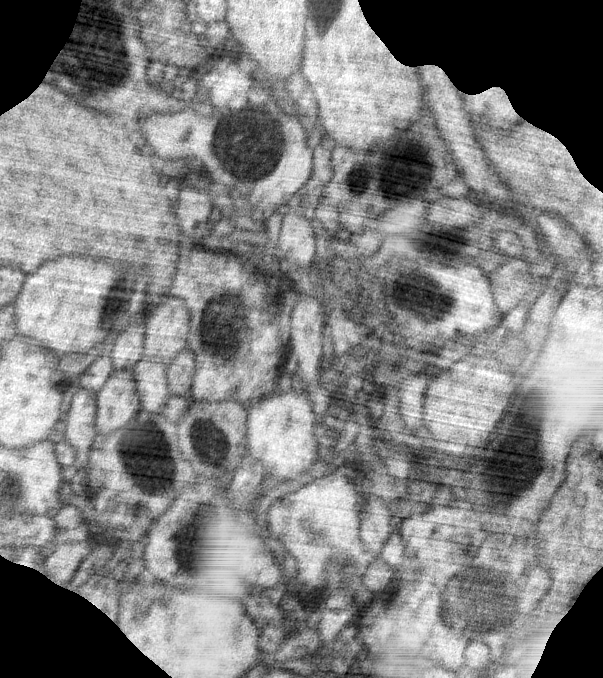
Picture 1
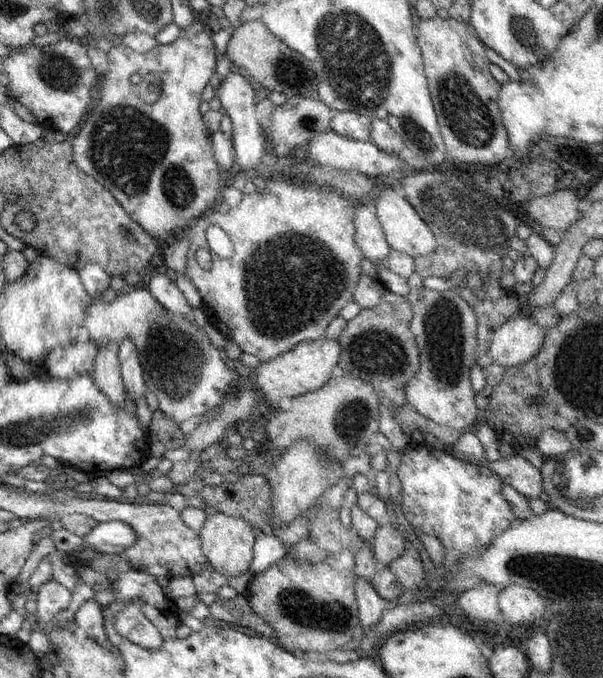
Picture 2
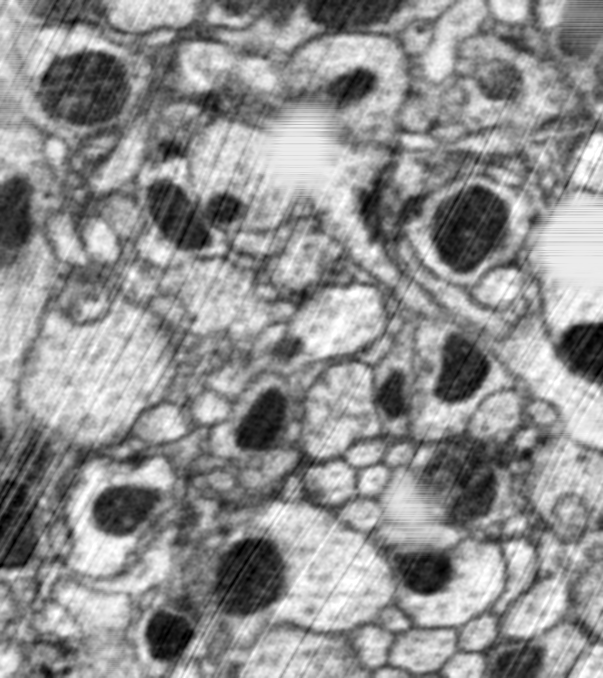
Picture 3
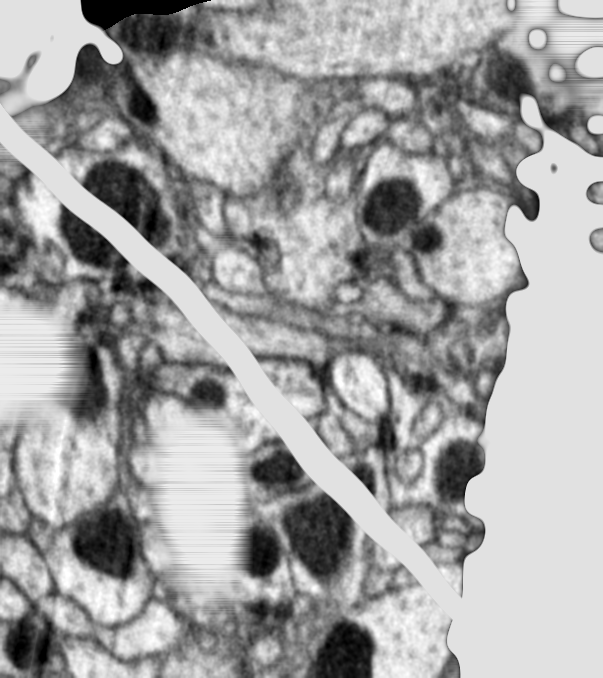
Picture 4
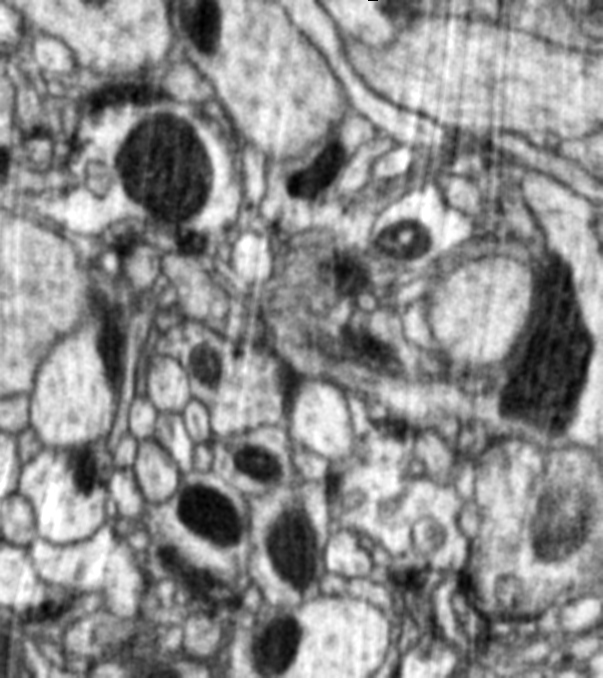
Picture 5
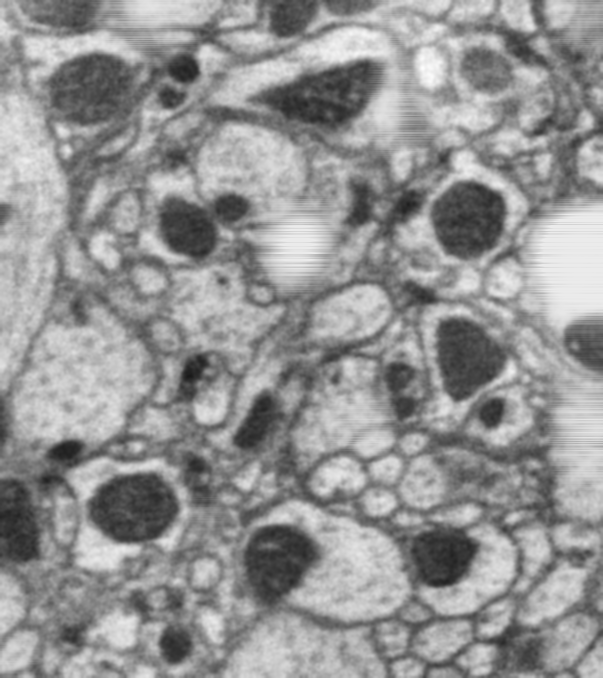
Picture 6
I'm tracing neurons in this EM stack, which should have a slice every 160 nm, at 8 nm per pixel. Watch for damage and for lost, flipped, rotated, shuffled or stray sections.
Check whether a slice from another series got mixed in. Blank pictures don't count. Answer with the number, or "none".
2

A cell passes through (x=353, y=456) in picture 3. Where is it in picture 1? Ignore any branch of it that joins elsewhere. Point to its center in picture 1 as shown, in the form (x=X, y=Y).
(x=179, y=371)

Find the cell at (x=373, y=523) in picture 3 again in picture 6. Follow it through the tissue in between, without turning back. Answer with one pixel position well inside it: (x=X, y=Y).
(x=377, y=501)

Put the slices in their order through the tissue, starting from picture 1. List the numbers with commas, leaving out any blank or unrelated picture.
1, 5, 4, 6, 3

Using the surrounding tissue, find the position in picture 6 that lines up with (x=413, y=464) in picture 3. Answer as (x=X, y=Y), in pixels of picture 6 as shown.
(x=415, y=459)

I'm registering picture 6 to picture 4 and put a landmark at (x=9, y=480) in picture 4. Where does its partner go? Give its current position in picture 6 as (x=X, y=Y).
(x=373, y=627)

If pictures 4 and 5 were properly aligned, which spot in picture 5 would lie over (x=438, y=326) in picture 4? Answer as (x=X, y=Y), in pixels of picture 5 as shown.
(x=420, y=373)

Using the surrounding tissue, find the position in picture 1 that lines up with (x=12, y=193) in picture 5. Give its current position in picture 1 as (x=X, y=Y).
(x=109, y=95)

